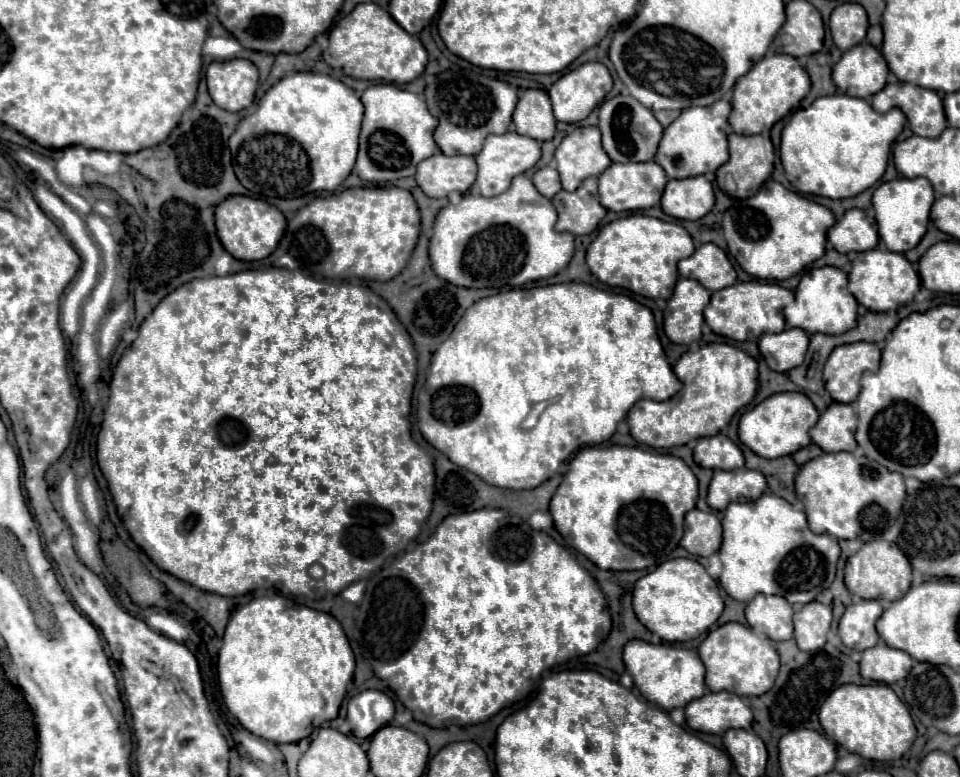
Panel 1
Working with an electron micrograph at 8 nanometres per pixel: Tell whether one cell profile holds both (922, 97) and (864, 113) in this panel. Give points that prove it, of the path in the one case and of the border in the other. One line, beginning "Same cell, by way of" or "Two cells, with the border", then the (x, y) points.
Two cells, with the border (870, 100), (876, 112), (886, 113), (892, 108), (900, 108), (906, 115), (906, 125)

